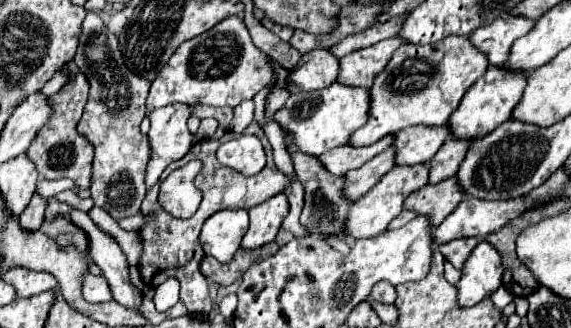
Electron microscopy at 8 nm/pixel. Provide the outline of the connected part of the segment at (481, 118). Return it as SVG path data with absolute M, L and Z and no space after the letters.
M488 66L486 74L480 80L476 80L476 84L470 86L458 110L452 114L450 120L452 134L456 138L482 138L490 134L494 128L498 128L502 122L506 122L512 116L512 106L516 106L520 94L524 92L524 82L526 74L508 74L504 66Z

